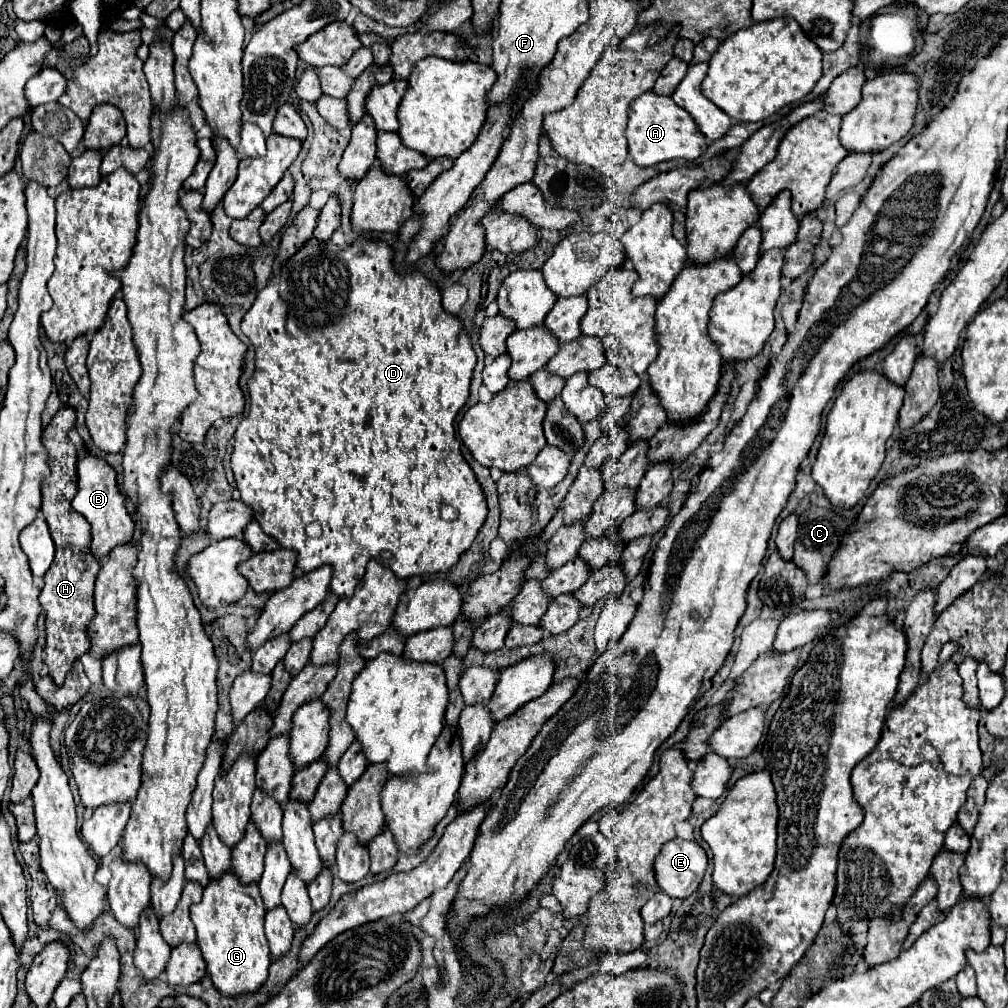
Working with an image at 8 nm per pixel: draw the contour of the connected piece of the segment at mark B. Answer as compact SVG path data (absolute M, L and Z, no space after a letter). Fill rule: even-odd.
M93 454L79 458L77 476L79 476L79 486L77 486L77 494L71 502L71 506L79 514L83 514L87 518L87 522L91 524L91 546L89 546L89 550L91 550L93 558L105 560L115 546L133 542L135 522L129 516L129 512L125 510L125 496L117 488L115 470L103 458L97 458Z

